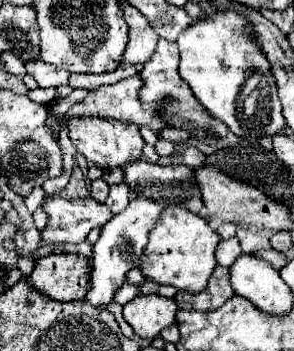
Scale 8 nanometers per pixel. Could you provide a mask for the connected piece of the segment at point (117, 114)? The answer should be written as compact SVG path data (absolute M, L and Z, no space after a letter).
M135 74L129 76L125 80L119 80L111 86L99 86L97 90L87 92L85 100L77 106L73 106L67 114L69 118L77 118L77 116L101 116L101 118L109 118L109 120L123 120L123 122L133 122L137 126L147 124L155 134L159 134L163 128L169 128L169 122L163 118L163 110L165 106L171 102L171 98L163 98L159 102L141 102L139 98L139 90L143 88L143 80Z

